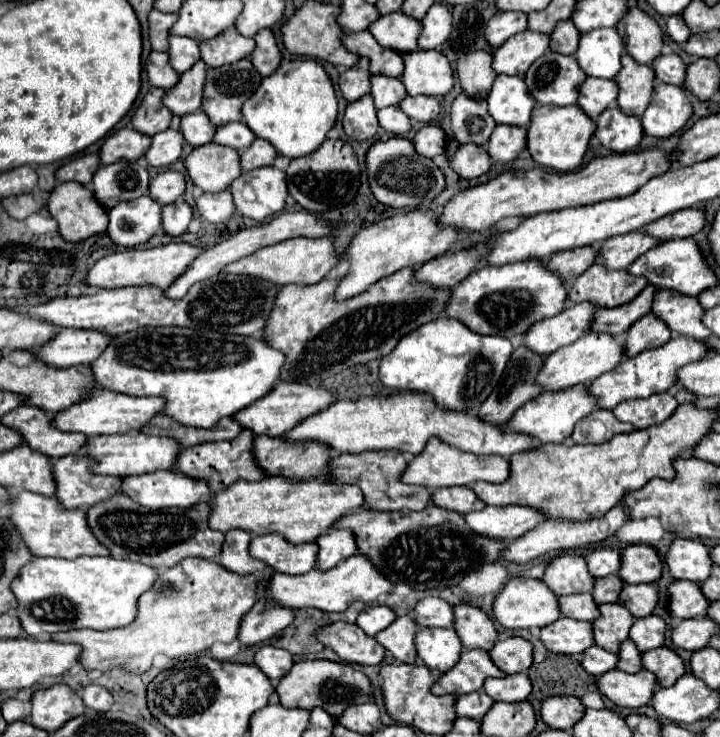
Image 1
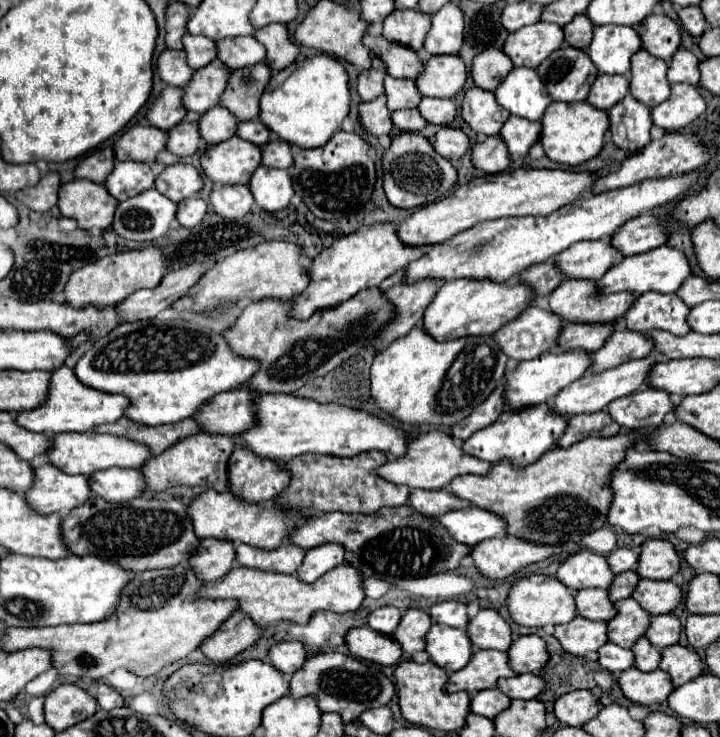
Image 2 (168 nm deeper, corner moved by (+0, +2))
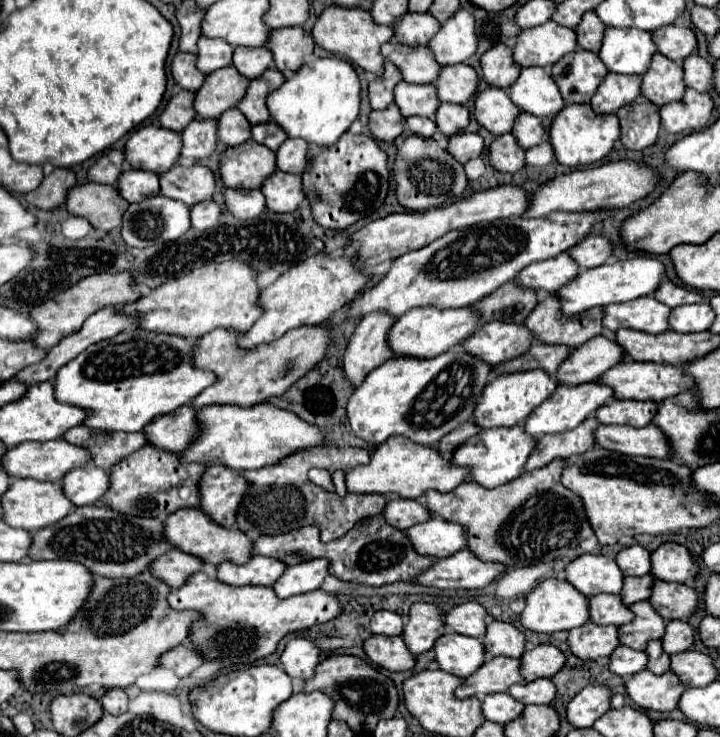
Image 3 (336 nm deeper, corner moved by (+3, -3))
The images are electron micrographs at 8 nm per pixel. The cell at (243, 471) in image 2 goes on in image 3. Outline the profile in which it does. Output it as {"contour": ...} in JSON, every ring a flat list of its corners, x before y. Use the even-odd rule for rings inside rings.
{"contour":[[208,466,200,482,200,510,222,526,236,528,236,508,252,484,228,466]]}

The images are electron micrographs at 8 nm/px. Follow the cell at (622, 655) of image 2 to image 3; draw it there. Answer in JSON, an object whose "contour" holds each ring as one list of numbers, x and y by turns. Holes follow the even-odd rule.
{"contour":[[618,646,612,654,610,654,610,672,618,674,618,676,632,676,636,672,642,672,646,668,646,654,632,650,628,646]]}

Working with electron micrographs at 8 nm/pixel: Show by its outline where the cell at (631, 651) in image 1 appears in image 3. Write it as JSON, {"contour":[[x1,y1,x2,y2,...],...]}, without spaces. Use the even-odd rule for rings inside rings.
{"contour":[[652,640,648,642,646,646,646,656,648,656,648,664,646,664,646,670,654,672,654,674,664,674,670,666,670,656,662,650,662,644,660,640]]}

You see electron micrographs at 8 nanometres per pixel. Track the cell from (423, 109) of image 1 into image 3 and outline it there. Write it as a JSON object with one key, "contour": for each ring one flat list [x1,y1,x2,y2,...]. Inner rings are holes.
{"contour":[[440,104,434,116,438,130,446,136,462,132,468,126,468,118,470,118,468,110,458,104]]}

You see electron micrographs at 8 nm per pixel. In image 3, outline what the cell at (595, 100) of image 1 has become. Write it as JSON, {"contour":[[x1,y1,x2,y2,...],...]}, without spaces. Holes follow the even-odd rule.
{"contour":[[608,74,604,82,598,86,592,108,596,112,616,112,624,104,636,100,640,96,640,76,624,76,624,74]]}

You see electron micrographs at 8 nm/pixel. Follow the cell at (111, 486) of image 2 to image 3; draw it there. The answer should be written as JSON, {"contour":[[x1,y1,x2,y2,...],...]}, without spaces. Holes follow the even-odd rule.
{"contour":[[92,464,72,470,64,476,62,488,76,506,96,504,108,492,108,470,100,470]]}

